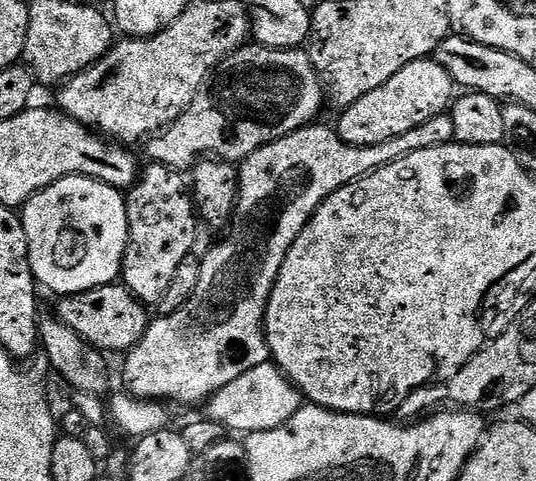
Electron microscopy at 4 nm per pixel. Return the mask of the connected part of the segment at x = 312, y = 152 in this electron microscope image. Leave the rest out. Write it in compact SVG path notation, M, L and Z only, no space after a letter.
M449 115L432 117L430 121L424 122L423 125L416 126L406 134L400 134L390 141L386 141L380 145L356 146L346 145L338 136L337 131L333 127L325 128L319 122L311 123L309 126L296 130L292 134L288 134L279 140L273 140L271 144L265 144L260 150L256 150L247 160L241 161L240 167L237 169L238 174L238 195L234 201L232 215L228 221L228 227L225 229L222 241L207 254L201 257L198 265L198 281L192 290L192 294L184 302L184 306L180 306L180 310L176 310L171 316L159 315L157 318L151 319L150 326L142 336L142 341L135 348L131 348L125 353L124 360L126 365L122 368L122 380L126 383L125 391L129 393L133 399L139 402L166 402L162 400L171 400L174 404L198 404L207 401L215 392L218 392L224 386L228 386L228 382L236 382L236 378L240 378L240 374L248 374L248 370L252 370L256 366L267 363L270 360L270 348L266 345L266 303L272 294L272 286L276 282L276 278L280 274L280 266L284 262L284 258L288 254L288 250L292 246L292 242L296 242L296 238L304 230L304 226L312 217L315 210L321 206L325 200L336 190L340 190L344 186L348 186L353 180L360 180L369 172L375 172L377 168L383 168L386 164L390 164L394 160L400 159L402 156L412 154L416 150L424 150L432 146L440 146L448 144L454 140L453 126Z

